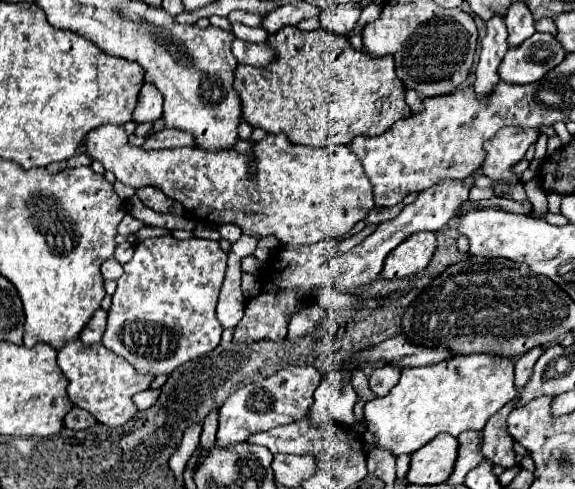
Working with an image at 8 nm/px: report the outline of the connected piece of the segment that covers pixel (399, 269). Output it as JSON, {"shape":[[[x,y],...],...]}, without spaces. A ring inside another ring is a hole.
{"shape":[[[420,232],[406,238],[384,262],[384,278],[404,278],[412,276],[428,266],[434,256],[436,236],[434,232]]]}

